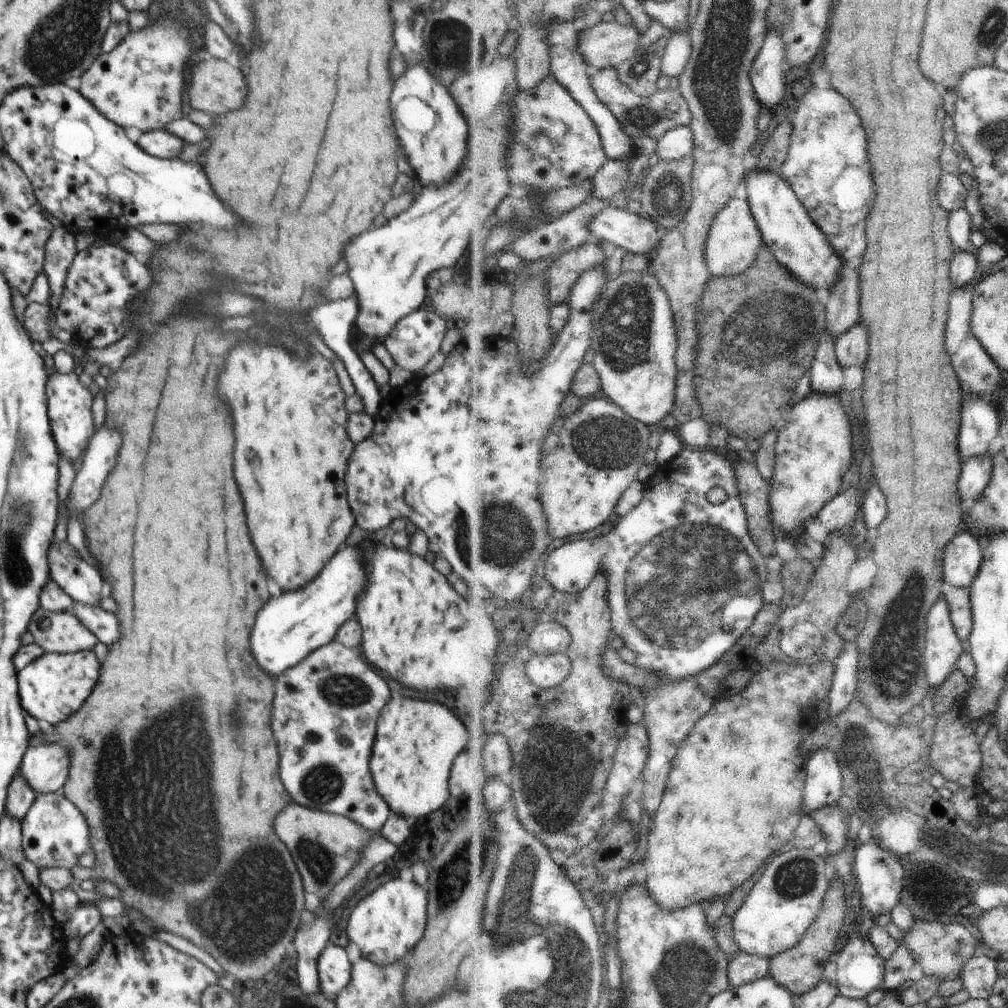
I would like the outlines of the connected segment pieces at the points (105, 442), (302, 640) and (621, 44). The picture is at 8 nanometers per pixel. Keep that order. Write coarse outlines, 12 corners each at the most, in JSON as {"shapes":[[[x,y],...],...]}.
{"shapes":[[[98,428],[72,483],[66,514],[80,517],[116,466],[122,430]],[[358,548],[256,616],[256,664],[280,676],[335,640],[366,588]],[[604,20],[580,30],[592,71],[618,68],[642,53],[636,23]]]}

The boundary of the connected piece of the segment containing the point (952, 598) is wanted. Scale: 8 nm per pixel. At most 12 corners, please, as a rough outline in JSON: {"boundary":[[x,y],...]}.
{"boundary":[[969,588],[946,595],[957,635],[969,640],[973,630]]}

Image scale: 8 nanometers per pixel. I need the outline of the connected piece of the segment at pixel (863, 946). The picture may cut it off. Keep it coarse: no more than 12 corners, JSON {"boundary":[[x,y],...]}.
{"boundary":[[860,928],[838,954],[840,995],[884,989],[887,960]]}

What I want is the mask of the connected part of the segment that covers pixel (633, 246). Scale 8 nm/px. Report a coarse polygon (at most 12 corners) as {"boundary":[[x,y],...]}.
{"boundary":[[615,204],[592,224],[595,240],[653,257],[660,226]]}

